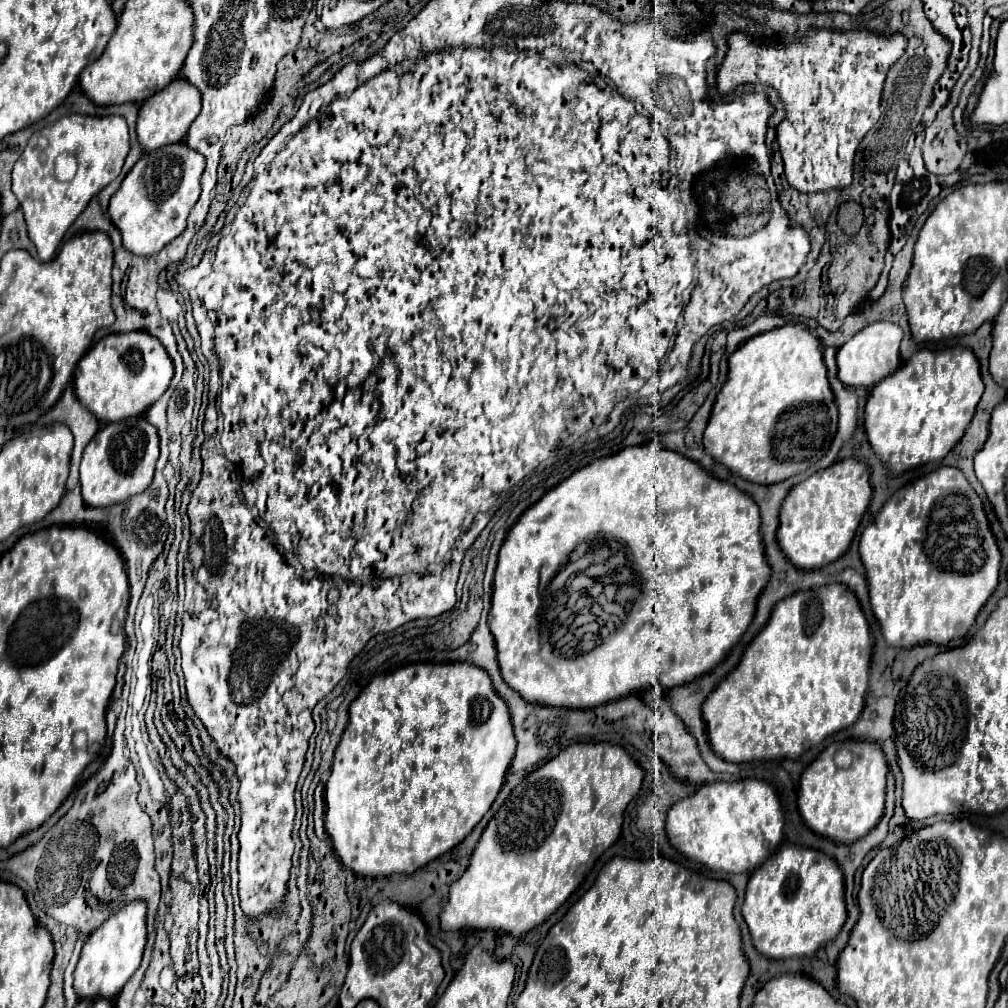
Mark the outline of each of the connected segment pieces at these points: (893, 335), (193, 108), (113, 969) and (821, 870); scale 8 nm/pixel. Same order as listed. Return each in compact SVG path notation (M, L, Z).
M874 322L864 330L860 330L836 354L840 382L846 386L872 388L882 378L896 372L896 368L900 366L900 342L902 342L902 328L892 322Z
M184 78L174 80L164 90L160 90L154 96L150 96L148 100L144 100L142 106L140 106L138 126L136 126L138 142L140 142L142 150L144 152L152 152L152 150L156 150L160 146L180 142L186 136L190 124L200 114L200 108L202 108L202 102L200 102L198 88L188 84L188 80L184 80Z
M142 900L130 902L112 914L96 932L86 940L78 966L74 970L74 990L80 998L112 998L118 996L122 986L138 970L146 946L146 904Z
M782 844L776 854L772 854L756 872L752 872L746 888L742 916L750 928L752 944L762 956L774 960L812 956L822 944L834 940L846 922L844 876L840 872L840 866L820 850Z

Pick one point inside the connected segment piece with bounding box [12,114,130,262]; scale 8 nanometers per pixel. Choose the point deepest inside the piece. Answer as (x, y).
(99, 143)

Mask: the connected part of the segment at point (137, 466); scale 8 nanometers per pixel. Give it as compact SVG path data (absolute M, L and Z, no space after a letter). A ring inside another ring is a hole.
M142 416L102 426L86 444L80 464L82 498L92 508L126 502L148 488L158 460L158 432Z

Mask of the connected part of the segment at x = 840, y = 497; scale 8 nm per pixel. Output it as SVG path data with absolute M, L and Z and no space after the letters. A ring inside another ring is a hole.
M858 458L838 460L796 484L780 508L780 528L776 532L780 550L800 570L822 568L840 558L862 520L872 496L868 466Z

